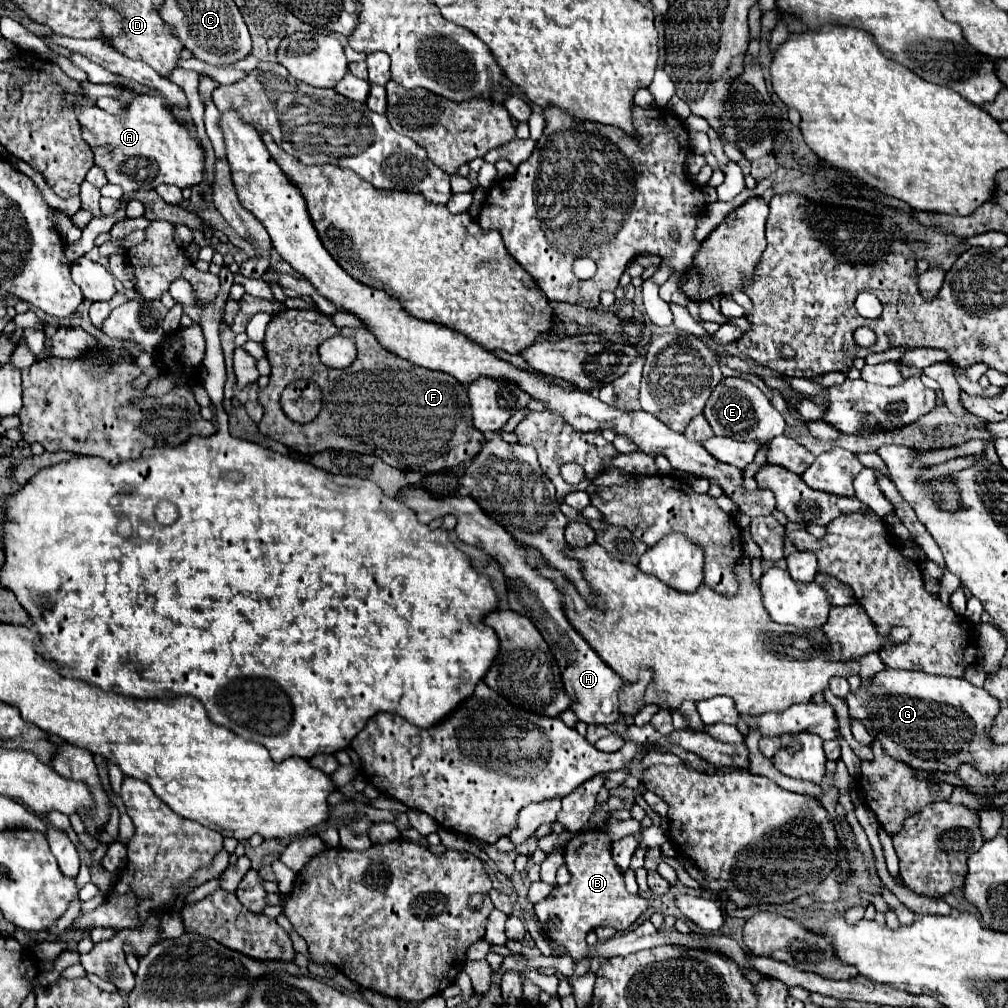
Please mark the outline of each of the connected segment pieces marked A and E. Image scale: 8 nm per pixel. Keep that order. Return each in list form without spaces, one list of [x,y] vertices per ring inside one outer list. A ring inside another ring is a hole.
[[[137,95],[131,108],[125,116],[111,116],[105,110],[84,99],[75,105],[76,115],[82,129],[82,137],[89,144],[95,154],[95,164],[107,172],[107,180],[111,184],[119,184],[125,194],[133,190],[155,190],[159,184],[173,184],[183,188],[193,188],[203,180],[203,160],[205,150],[187,130],[187,126],[169,110],[167,102],[162,97]]]
[[[725,378],[715,386],[705,406],[705,418],[717,436],[729,436],[741,442],[757,440],[763,444],[775,436],[781,436],[785,430],[783,416],[771,406],[767,396],[753,382],[747,382],[743,378]]]

